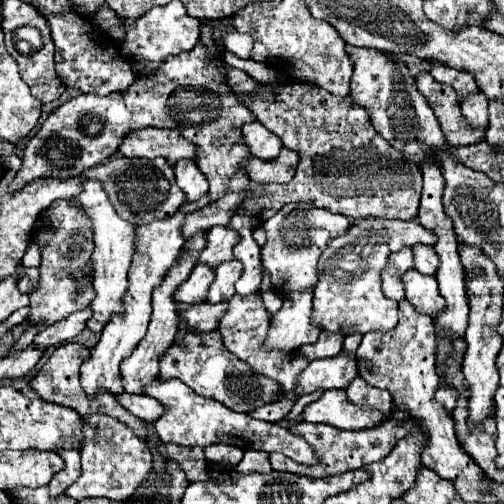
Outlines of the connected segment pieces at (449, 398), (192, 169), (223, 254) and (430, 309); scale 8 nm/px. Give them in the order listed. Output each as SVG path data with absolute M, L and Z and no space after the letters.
M440 379L440 389L436 393L436 401L440 401L444 405L444 409L450 413L454 409L454 405L456 405L456 399L458 399L456 397L456 391L452 387L448 387L444 383L444 379Z
M178 161L174 165L174 173L180 189L186 193L186 201L196 201L202 193L208 193L208 181L194 161Z
M212 227L206 233L206 249L200 253L198 263L208 263L210 267L218 267L224 261L234 259L234 245L238 243L238 233L232 227Z
M408 271L404 275L404 287L406 287L406 299L420 311L430 317L436 317L444 311L446 303L442 301L442 295L438 293L438 283L430 275L422 275L418 271Z

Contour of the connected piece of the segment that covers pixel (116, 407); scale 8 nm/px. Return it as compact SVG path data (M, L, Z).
M64 343L64 345L60 345L60 347L52 353L52 357L44 363L44 367L38 371L38 375L34 377L34 381L30 381L32 391L34 391L40 399L44 399L44 401L50 401L50 403L56 403L56 405L64 405L64 407L76 409L82 417L84 417L84 415L96 415L96 413L104 413L104 415L116 417L118 421L122 421L124 425L128 425L130 429L134 429L134 433L136 433L140 439L148 441L150 435L148 435L144 423L142 423L138 417L134 417L130 411L126 411L126 409L114 399L114 395L102 395L102 397L98 397L98 401L90 401L90 399L82 393L80 377L78 377L78 375L80 375L80 365L82 365L82 361L84 361L88 355L90 355L90 349L86 349L86 347L78 345L78 343Z

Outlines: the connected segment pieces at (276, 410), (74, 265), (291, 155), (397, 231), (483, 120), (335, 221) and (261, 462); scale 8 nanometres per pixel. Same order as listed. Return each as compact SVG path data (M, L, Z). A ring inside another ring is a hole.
M250 293L250 295L234 295L230 301L228 301L228 311L226 315L222 317L220 321L220 327L218 331L222 333L224 337L224 345L230 353L234 353L236 357L240 357L242 361L246 361L256 373L262 373L262 375L268 375L268 377L274 377L276 381L280 381L284 385L284 397L280 399L280 403L272 403L272 405L264 405L262 409L256 409L254 413L250 413L252 417L256 419L262 419L262 421L270 421L270 423L276 423L276 421L282 421L292 405L296 403L298 395L296 395L296 383L298 383L298 373L302 373L302 369L306 369L308 365L308 359L298 351L296 353L284 353L284 351L266 351L264 349L264 341L266 341L266 333L268 333L268 327L270 327L270 315L262 303L262 297L260 293Z
M56 199L48 209L44 209L34 223L32 241L40 245L42 263L40 263L38 287L30 291L28 319L38 321L38 323L32 325L30 329L26 329L26 333L18 339L18 343L14 345L14 349L10 349L10 353L26 349L26 345L30 345L34 341L34 337L38 335L38 331L42 331L46 325L52 325L54 321L58 321L78 309L86 309L92 303L92 299L96 297L92 283L80 285L78 279L74 279L74 271L90 273L86 261L90 261L90 255L94 251L92 221L82 209L78 209L78 203L74 203L74 199Z
M282 149L274 161L258 161L256 157L246 161L246 171L254 183L288 183L298 167L300 155L292 149Z
M382 219L382 225L388 231L390 237L390 249L400 251L402 247L414 247L414 245L436 245L436 235L430 233L430 229L424 229L418 221L390 221Z
M480 91L470 93L460 103L460 107L462 107L462 115L468 119L468 123L480 125L480 127L488 125L488 99Z
M288 203L272 219L268 219L264 223L268 241L262 249L262 265L268 269L272 283L278 287L278 293L286 295L314 287L318 281L318 257L326 249L326 243L332 237L346 233L348 227L348 217L310 203Z
M246 451L244 459L240 461L240 465L236 467L238 473L248 475L248 473L270 473L270 461L268 455L264 451Z

